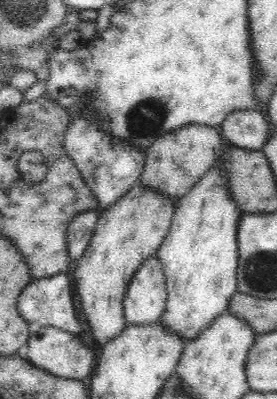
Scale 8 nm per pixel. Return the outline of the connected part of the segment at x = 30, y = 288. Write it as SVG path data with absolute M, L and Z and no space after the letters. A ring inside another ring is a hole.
M65 273L32 279L26 289L19 293L17 312L30 327L51 326L77 335L81 331L79 319L75 317L73 299L71 299L71 285Z

